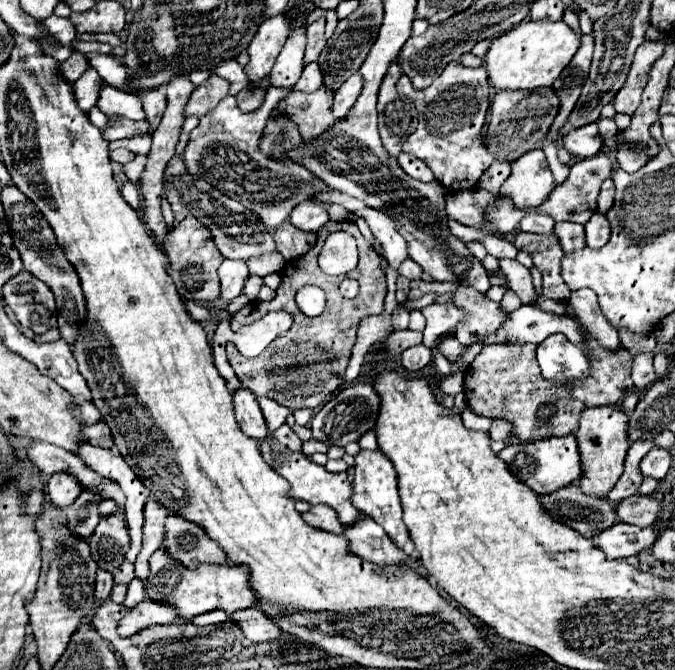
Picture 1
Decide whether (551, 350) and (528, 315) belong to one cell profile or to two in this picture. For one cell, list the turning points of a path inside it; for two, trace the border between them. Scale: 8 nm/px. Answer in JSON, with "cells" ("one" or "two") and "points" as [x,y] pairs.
{"cells":"two","points":[[537,346],[543,344],[548,337],[561,333],[588,357]]}

